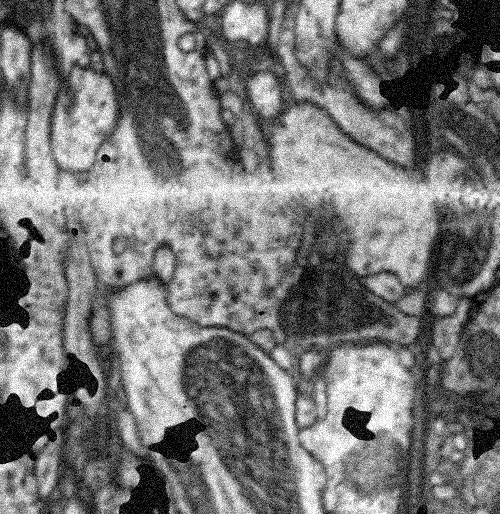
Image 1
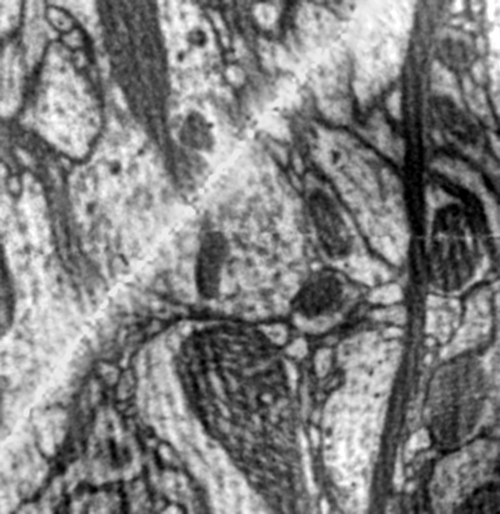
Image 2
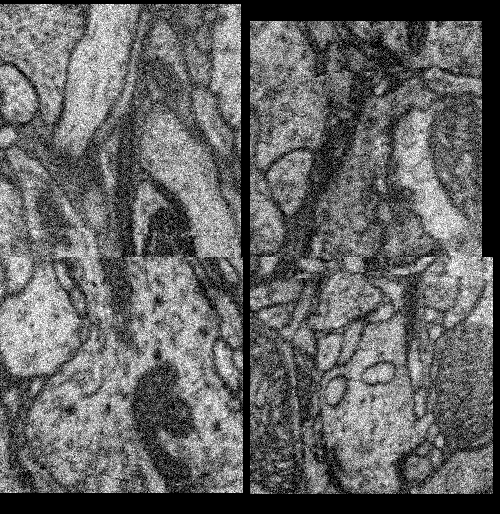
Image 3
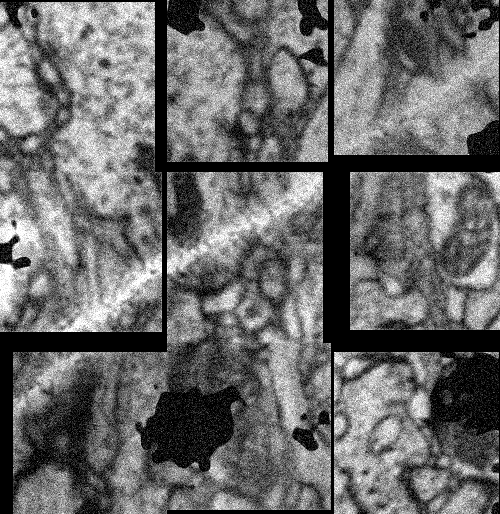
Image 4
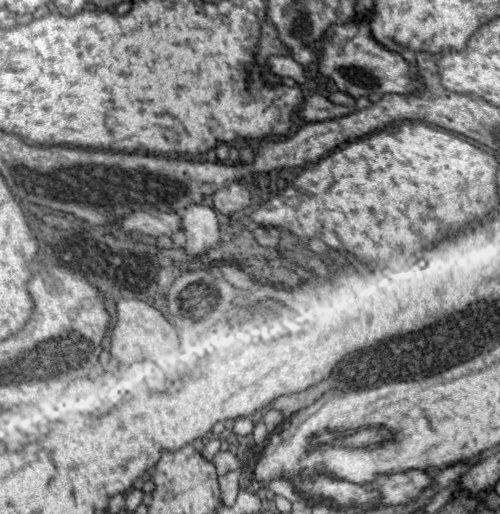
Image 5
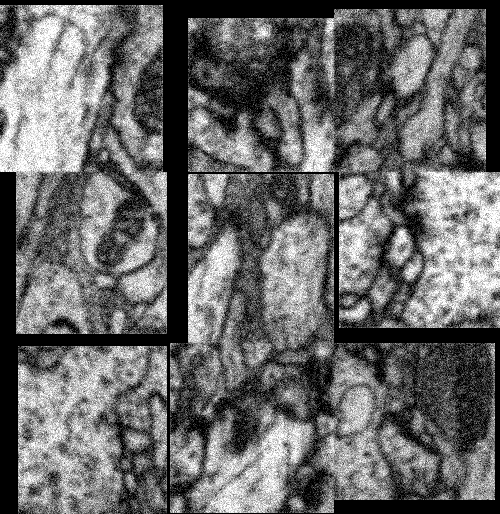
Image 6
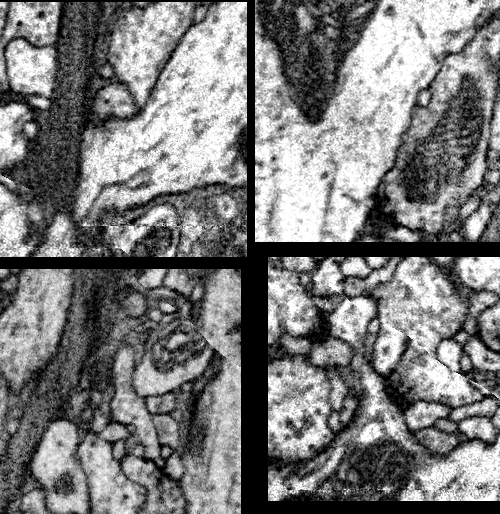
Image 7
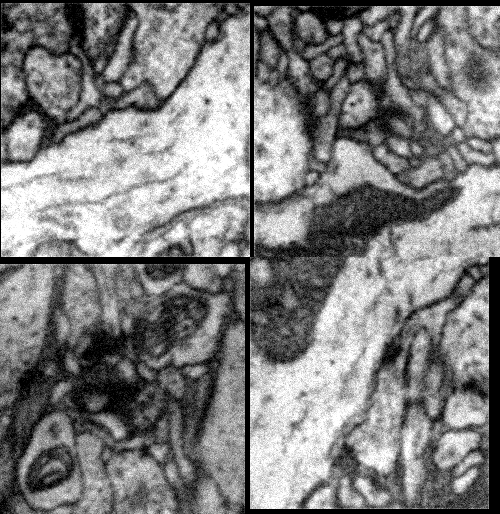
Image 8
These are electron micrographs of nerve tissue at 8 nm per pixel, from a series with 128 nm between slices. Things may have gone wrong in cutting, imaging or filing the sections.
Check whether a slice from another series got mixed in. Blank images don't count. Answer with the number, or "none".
5

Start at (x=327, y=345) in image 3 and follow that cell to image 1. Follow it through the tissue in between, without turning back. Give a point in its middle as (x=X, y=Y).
(x=309, y=365)

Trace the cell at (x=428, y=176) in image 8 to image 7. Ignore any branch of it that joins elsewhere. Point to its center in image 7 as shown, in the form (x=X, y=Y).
(x=442, y=442)

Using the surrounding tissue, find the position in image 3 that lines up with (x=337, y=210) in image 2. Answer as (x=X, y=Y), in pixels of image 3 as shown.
(x=62, y=206)

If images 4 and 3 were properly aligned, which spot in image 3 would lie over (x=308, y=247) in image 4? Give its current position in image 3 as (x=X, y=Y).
(x=56, y=241)

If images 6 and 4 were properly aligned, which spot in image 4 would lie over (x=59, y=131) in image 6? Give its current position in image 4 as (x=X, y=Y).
(x=67, y=476)

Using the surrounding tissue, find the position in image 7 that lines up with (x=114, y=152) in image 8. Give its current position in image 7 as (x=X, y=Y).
(x=95, y=140)

